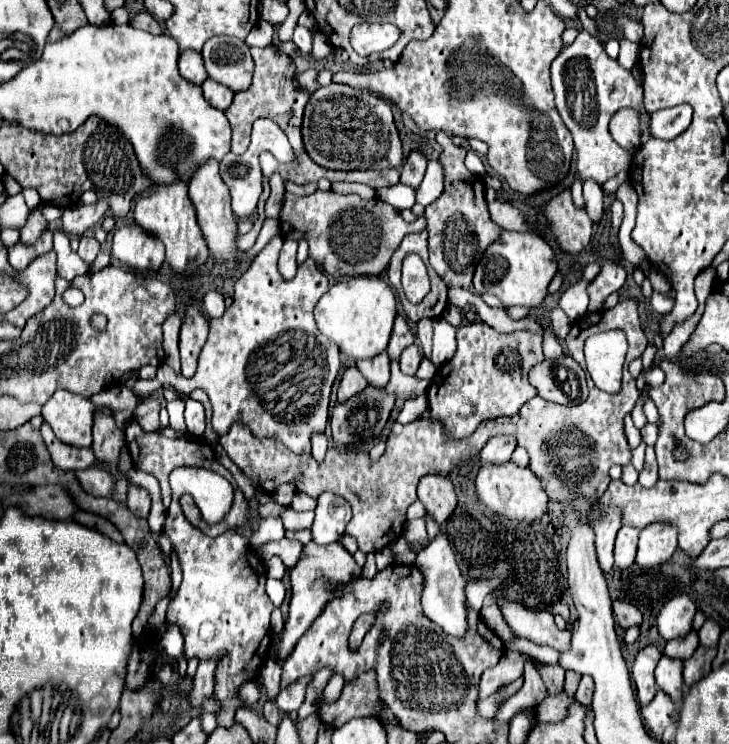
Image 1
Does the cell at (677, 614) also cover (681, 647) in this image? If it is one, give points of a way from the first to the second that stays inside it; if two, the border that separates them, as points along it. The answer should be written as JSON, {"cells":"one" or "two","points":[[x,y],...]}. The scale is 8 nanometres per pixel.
{"cells":"two","points":[[665,641],[686,637],[688,634],[690,634],[692,629]]}

